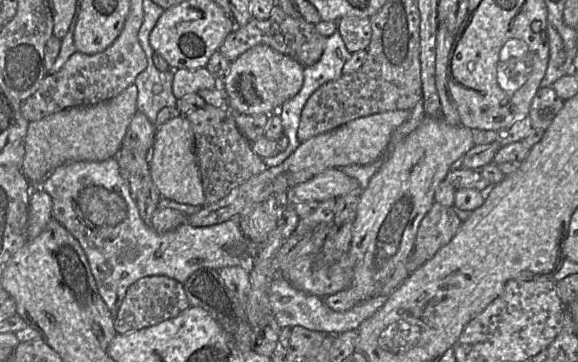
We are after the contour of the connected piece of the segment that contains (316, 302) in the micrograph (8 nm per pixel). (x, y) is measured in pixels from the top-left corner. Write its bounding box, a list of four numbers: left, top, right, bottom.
[269,277,388,335]

